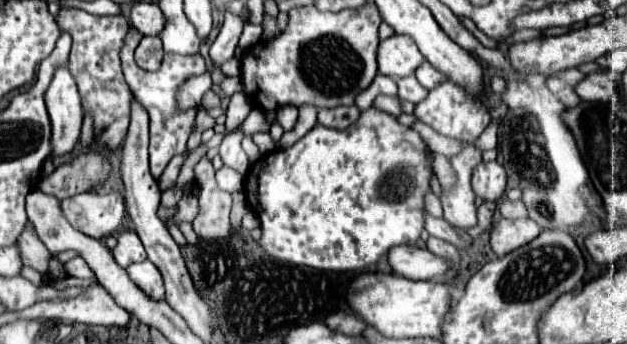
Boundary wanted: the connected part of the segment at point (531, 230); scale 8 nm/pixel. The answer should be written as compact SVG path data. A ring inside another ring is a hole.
M524 217L524 219L500 219L490 235L490 245L498 257L510 253L512 249L518 249L520 245L526 245L528 241L536 239L542 227Z

